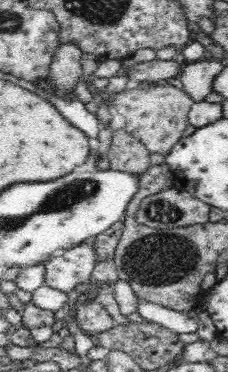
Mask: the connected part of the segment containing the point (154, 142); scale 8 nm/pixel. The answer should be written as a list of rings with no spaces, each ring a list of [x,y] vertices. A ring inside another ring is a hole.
[[[142,81],[130,84],[111,97],[108,102],[114,112],[126,119],[124,131],[142,142],[151,153],[167,156],[172,147],[180,141],[184,130],[189,125],[188,114],[194,100],[184,90],[179,89],[176,81],[164,83]]]

